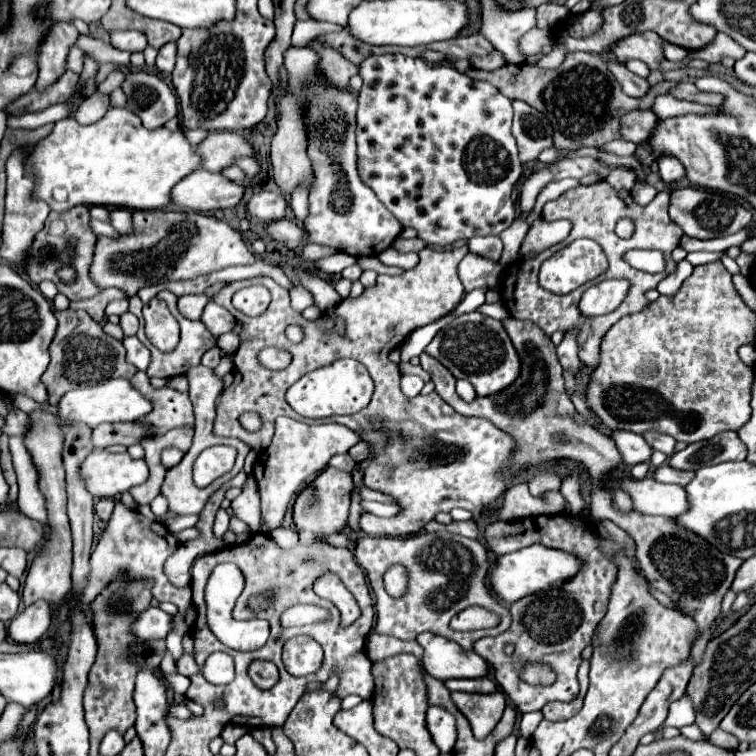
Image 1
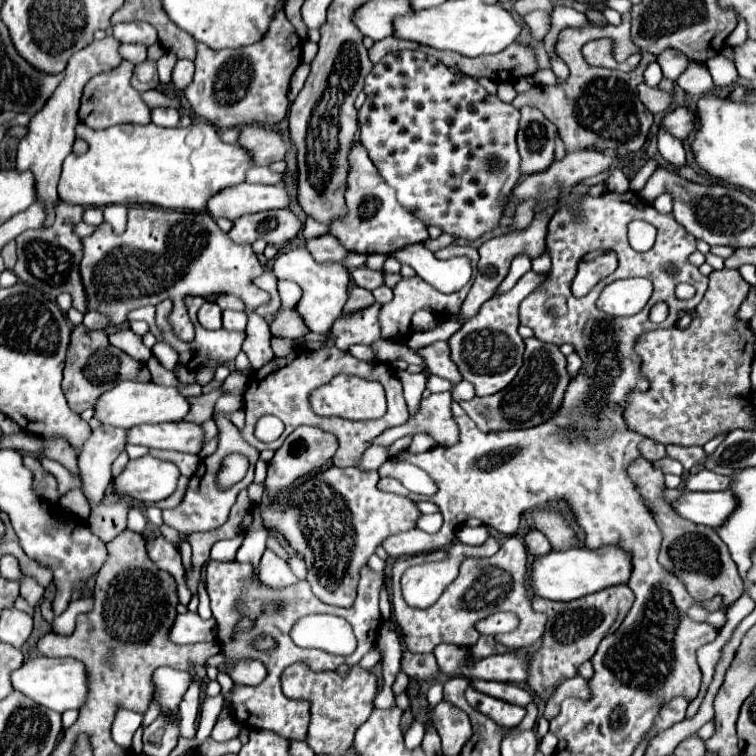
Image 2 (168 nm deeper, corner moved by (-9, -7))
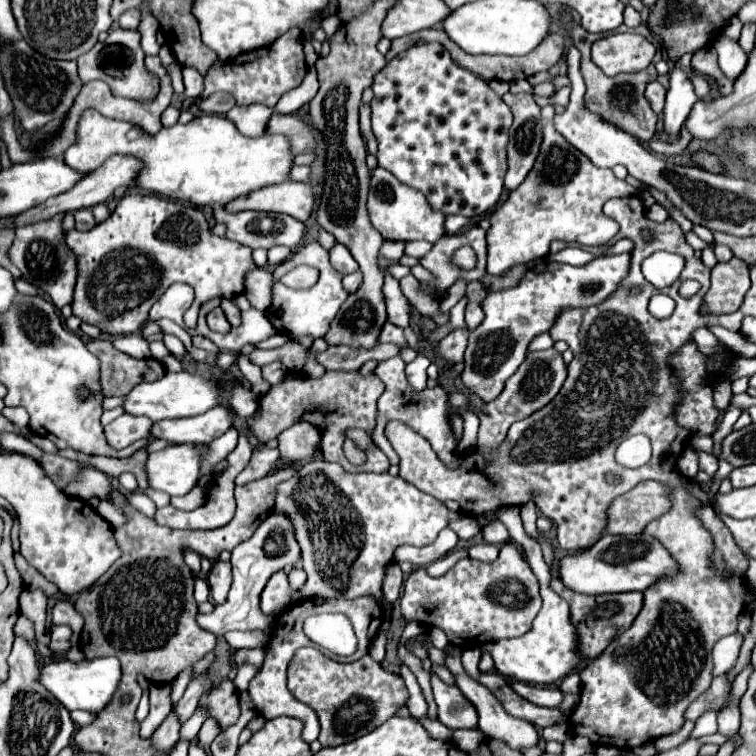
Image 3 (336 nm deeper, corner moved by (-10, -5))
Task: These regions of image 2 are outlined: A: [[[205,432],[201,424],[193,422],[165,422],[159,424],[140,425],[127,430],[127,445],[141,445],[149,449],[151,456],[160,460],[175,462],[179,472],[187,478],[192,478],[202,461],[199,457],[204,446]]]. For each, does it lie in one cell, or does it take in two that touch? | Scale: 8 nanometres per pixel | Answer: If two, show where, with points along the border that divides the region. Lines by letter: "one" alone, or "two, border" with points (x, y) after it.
A: two, border (149, 449), (153, 447), (176, 449), (197, 454)

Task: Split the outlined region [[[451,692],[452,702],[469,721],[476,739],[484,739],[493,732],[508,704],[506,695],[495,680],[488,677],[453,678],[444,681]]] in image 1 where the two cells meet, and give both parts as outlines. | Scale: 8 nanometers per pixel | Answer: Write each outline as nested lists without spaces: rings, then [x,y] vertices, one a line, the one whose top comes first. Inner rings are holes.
[[[486,676],[479,678],[453,678],[443,683],[448,692],[492,693],[499,690],[499,685],[496,684],[495,680]]]
[[[502,690],[492,693],[451,692],[452,702],[469,721],[476,739],[484,739],[493,732],[508,704]]]

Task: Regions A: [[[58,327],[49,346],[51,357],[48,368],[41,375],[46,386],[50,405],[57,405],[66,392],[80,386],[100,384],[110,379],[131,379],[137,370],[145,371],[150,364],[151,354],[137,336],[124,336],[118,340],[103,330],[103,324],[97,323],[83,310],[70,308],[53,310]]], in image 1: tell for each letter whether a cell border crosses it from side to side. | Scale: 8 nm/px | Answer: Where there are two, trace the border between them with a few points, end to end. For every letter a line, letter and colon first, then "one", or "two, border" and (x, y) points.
A: two, border (121, 340), (120, 342), (125, 351), (125, 359), (137, 369)

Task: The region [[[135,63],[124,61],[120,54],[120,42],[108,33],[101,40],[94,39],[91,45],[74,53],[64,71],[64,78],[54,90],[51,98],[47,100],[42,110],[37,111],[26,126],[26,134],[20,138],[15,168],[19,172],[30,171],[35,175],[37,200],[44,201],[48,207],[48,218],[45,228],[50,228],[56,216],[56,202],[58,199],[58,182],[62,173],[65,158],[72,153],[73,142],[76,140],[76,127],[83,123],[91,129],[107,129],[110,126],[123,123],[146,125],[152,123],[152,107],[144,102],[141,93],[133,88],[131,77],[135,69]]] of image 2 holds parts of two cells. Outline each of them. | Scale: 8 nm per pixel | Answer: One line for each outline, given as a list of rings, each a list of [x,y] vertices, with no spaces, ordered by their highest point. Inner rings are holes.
[[[108,33],[101,40],[94,39],[91,45],[74,53],[64,71],[64,78],[47,100],[42,110],[37,111],[26,126],[26,134],[20,138],[15,168],[19,172],[30,171],[35,175],[37,200],[44,201],[48,207],[48,218],[45,228],[50,228],[56,216],[58,199],[58,182],[62,173],[65,158],[72,153],[73,142],[76,140],[76,127],[80,123],[78,110],[86,83],[98,74],[117,69],[124,62],[120,54],[120,42]]]
[[[124,61],[117,69],[98,74],[86,83],[78,117],[80,123],[91,129],[107,129],[123,123],[146,125],[152,123],[152,107],[144,102],[141,93],[133,88],[131,77],[135,63]]]

